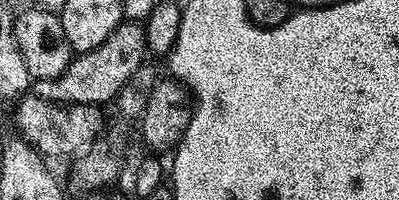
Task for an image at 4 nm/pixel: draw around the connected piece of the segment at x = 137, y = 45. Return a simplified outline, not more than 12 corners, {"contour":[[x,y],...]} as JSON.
{"contour":[[119,24],[58,78],[36,80],[48,104],[111,105],[141,67],[144,29]]}

